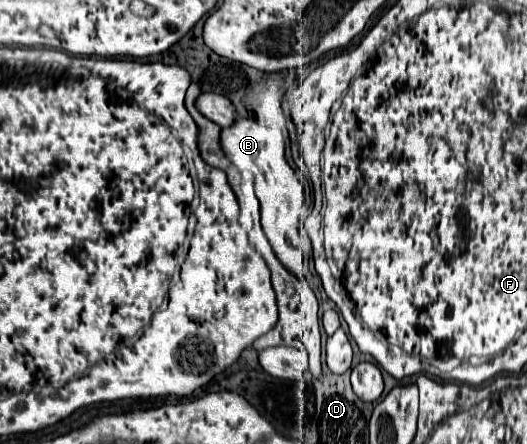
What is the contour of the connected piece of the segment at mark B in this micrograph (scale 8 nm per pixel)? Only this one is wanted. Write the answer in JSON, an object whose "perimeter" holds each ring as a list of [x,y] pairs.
{"perimeter":[[[237,118],[237,124],[233,124],[233,128],[221,130],[221,146],[225,148],[227,158],[239,170],[251,170],[255,174],[255,196],[261,204],[263,232],[269,238],[279,262],[299,280],[305,280],[305,264],[303,254],[299,250],[301,246],[299,216],[303,210],[303,186],[297,180],[293,168],[285,160],[283,136],[273,136],[267,128],[259,126],[255,120]]]}

